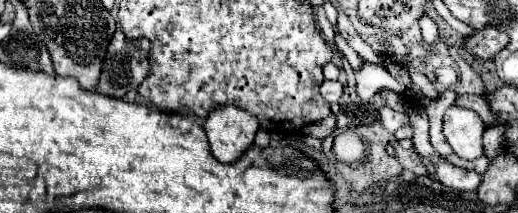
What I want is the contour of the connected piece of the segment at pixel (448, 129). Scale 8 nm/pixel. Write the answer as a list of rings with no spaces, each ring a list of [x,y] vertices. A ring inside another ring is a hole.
[[[450,106],[448,112],[444,114],[446,140],[452,146],[452,150],[464,160],[484,156],[484,144],[482,144],[484,132],[486,124],[472,110]]]

